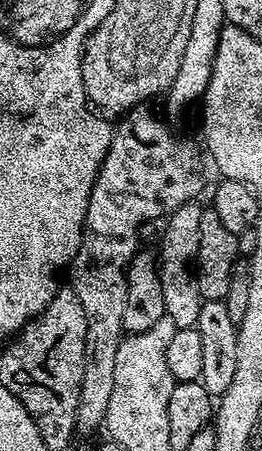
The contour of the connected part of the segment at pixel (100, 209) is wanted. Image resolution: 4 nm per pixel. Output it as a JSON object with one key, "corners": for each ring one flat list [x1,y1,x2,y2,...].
{"corners":[[142,105,135,107,123,116,120,116,119,122,113,128,113,136,111,137,111,145,107,149,107,153,103,157,103,163,99,169,99,173,93,182,91,189,91,197,87,201,87,213,85,214,85,228,81,231,81,244,75,253,75,257,67,268,69,274,68,286,79,297,79,305,83,305,83,313,87,317,87,345,85,346,85,364,83,365,83,385,79,393,79,409,77,410,77,430,76,434,93,435,98,430,104,428,105,418,107,417,107,405,111,401,111,392,115,386,115,353,119,353,119,345,123,336,126,334,123,329,123,305,127,305,127,281,125,280,125,269,129,266,134,255,139,250,139,229,146,226,149,219,164,220,172,211,179,209,179,205,190,202,194,198,193,195,197,191,197,175,193,170,197,167,197,147,189,139,177,139,177,135,156,115,153,111,148,111,148,106]]}

